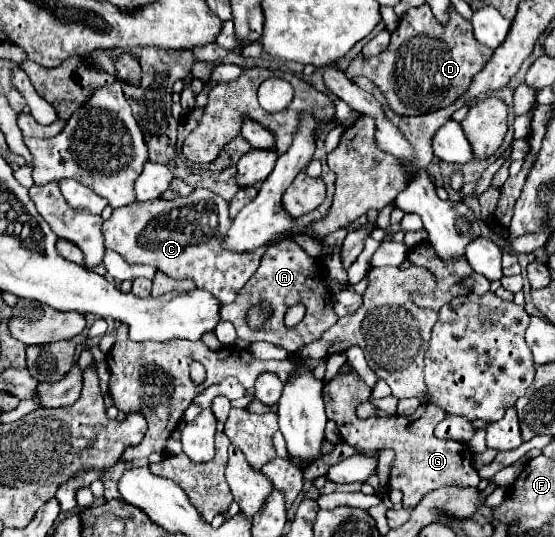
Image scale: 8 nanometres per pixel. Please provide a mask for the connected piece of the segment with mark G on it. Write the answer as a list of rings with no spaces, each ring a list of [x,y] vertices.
[[[347,373],[335,377],[331,383],[323,387],[323,399],[325,399],[325,411],[327,417],[333,419],[339,425],[341,437],[347,445],[353,445],[357,449],[363,449],[365,455],[375,455],[377,449],[393,449],[397,453],[397,459],[391,467],[389,475],[389,487],[395,487],[403,493],[403,507],[413,509],[421,497],[429,491],[455,485],[455,487],[477,487],[479,475],[471,467],[471,453],[465,443],[457,441],[443,441],[433,435],[435,425],[445,417],[445,413],[435,405],[419,405],[419,409],[413,413],[413,417],[369,417],[359,419],[355,415],[355,407],[361,401],[369,399],[369,387],[357,373]]]

